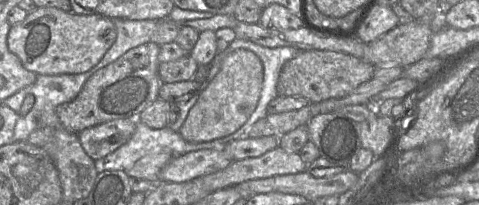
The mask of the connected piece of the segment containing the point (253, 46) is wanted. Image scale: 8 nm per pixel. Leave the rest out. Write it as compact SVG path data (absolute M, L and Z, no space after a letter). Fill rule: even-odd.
M235 38L227 47L226 56L240 48L248 49L260 58L263 65L263 86L256 109L239 130L228 135L226 145L235 140L249 138L252 126L267 115L268 104L278 95L277 84L281 68L301 51L290 46L270 48L249 40Z

